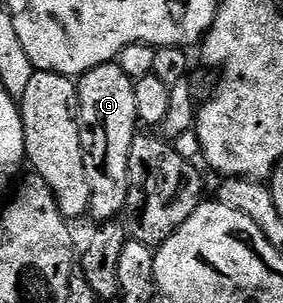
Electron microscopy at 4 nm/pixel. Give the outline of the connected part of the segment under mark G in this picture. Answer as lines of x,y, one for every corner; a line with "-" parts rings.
115,62
112,64
104,64
103,66
95,66
89,72
84,72
76,81
77,86
77,121
79,122
79,142
83,146
83,170
87,174
87,186
90,190
88,215
94,216
97,222
113,222
118,219
117,216
121,211
126,211
127,205
130,203
127,198
127,158
131,158
131,146
133,140
139,134
139,121
135,114
135,81
127,74
123,74
123,70

